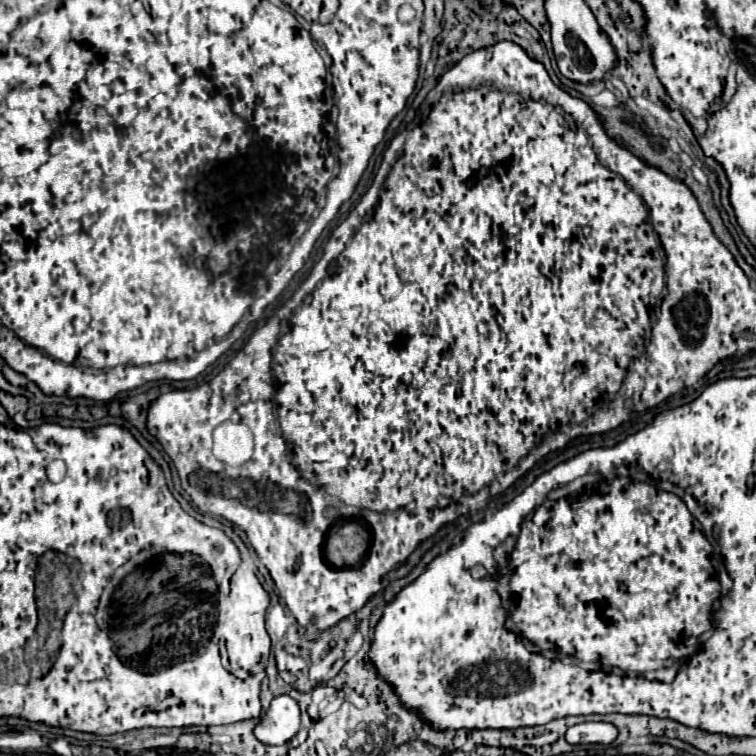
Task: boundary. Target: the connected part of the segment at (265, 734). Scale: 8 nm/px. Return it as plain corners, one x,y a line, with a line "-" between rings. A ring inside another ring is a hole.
276,696
266,714
254,726
254,736
268,746
286,744
300,726
298,704
290,696

